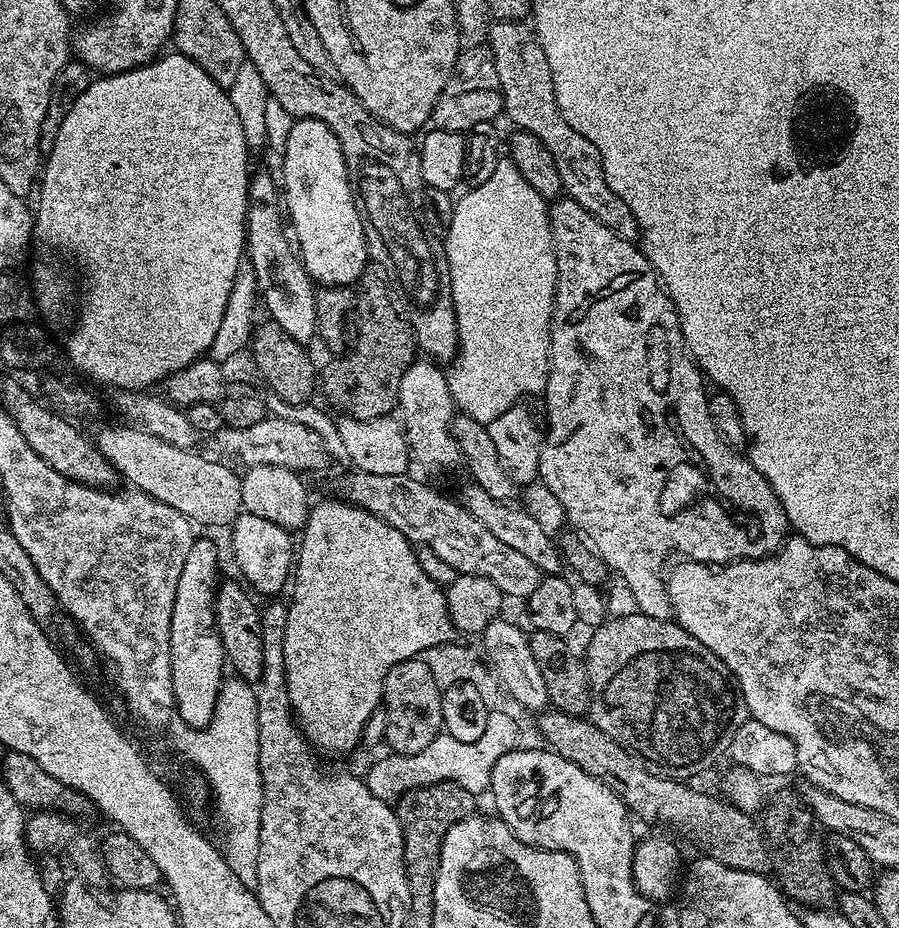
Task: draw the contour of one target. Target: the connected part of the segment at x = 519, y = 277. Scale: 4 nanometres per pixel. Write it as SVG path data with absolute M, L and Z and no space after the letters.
M504 162L486 182L469 187L468 193L455 201L450 226L442 240L460 339L456 358L446 372L452 403L463 415L485 426L519 405L525 399L523 396L539 397L548 381L548 345L556 302L556 261L550 258L550 233L542 226L542 197L531 190L516 192L516 184L515 166Z

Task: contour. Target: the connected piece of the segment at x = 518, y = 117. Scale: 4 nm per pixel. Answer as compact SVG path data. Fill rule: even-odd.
M496 20L493 25L488 32L486 47L498 70L500 94L504 97L503 115L508 115L519 131L534 134L534 138L550 150L556 173L560 176L560 187L571 199L578 201L591 216L598 218L598 222L614 230L623 240L635 241L638 236L636 221L632 219L626 202L610 190L598 150L586 137L578 134L558 110L550 62L546 62L546 54L536 40L535 31L524 22Z

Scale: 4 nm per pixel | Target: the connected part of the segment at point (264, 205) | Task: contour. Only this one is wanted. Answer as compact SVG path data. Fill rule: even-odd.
M263 170L256 173L249 179L248 184L248 212L245 224L245 251L248 263L255 274L257 293L259 294L263 309L264 306L270 314L269 319L279 325L284 333L290 334L299 344L307 345L312 342L317 335L316 330L316 288L308 272L303 268L303 261L297 256L292 247L291 239L286 238L286 224L281 208L280 192L269 171Z

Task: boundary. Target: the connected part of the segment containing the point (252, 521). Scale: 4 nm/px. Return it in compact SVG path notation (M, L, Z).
M241 514L230 525L232 532L232 556L236 559L236 568L240 571L239 579L257 597L276 598L280 591L285 591L290 580L290 573L294 568L294 540L289 533L264 518Z

